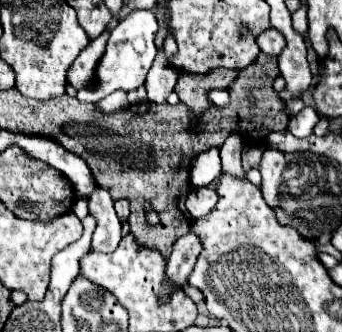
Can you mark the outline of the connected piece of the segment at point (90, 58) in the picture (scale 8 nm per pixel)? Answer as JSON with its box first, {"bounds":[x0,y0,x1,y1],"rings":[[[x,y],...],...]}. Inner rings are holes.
{"bounds":[67,31,109,89],"rings":[[[109,31],[101,33],[95,41],[91,41],[75,59],[75,63],[69,67],[67,71],[67,83],[71,83],[75,89],[79,87],[87,87],[93,81],[95,75],[95,67],[101,59],[101,55],[105,53],[105,43],[107,43]]]}

